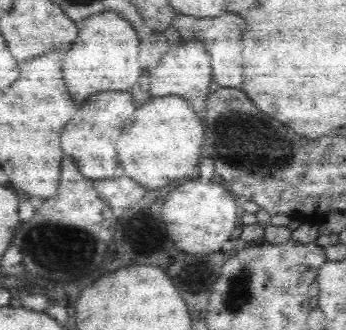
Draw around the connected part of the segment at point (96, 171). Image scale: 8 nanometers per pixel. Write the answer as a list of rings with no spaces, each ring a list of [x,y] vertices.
[[[103,92],[87,98],[87,102],[77,110],[75,118],[63,128],[61,144],[67,154],[75,158],[81,174],[85,178],[113,178],[117,174],[116,142],[125,126],[125,120],[135,112],[135,102],[129,92]]]

